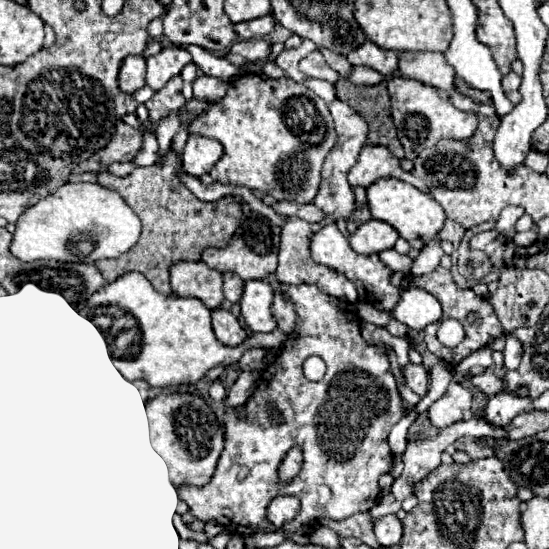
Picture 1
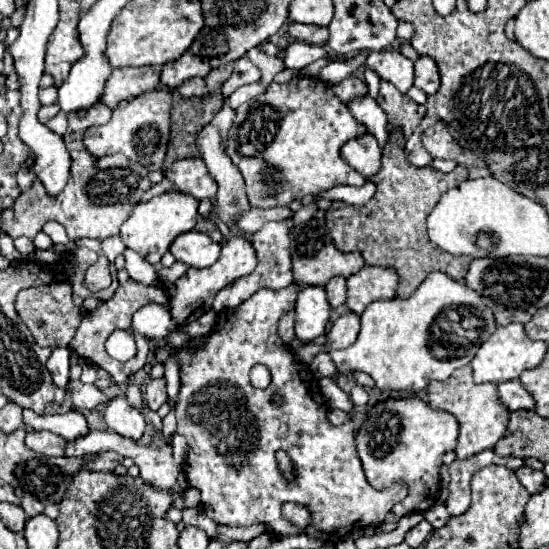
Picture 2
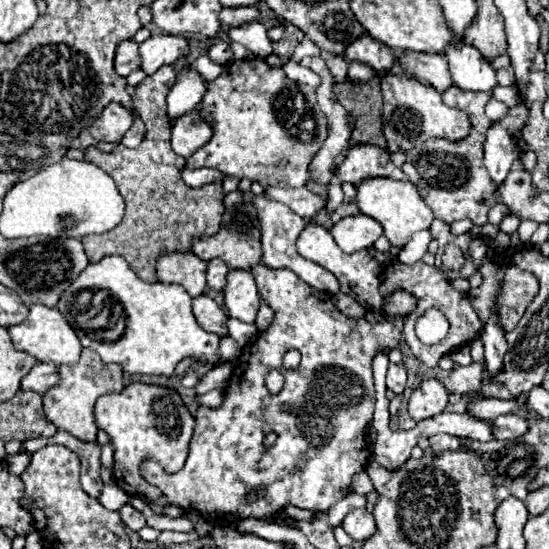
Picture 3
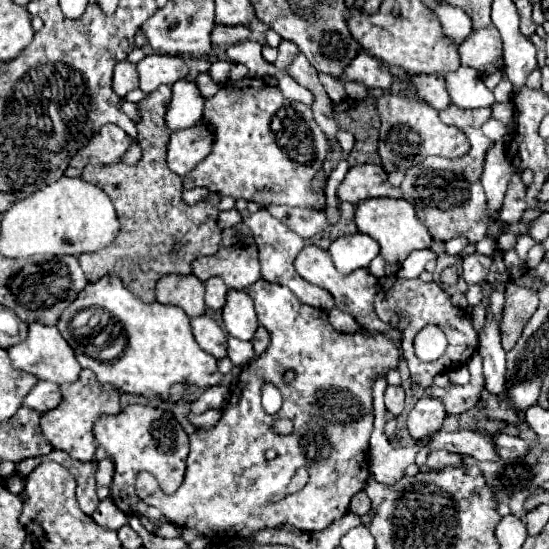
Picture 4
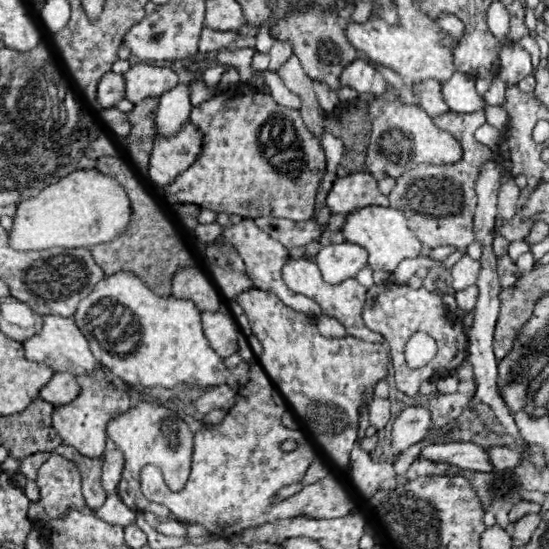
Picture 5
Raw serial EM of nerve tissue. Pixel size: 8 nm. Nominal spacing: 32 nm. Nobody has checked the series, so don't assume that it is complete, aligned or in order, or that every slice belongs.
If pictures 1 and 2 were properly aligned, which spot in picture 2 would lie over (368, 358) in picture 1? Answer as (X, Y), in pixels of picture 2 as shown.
(205, 368)

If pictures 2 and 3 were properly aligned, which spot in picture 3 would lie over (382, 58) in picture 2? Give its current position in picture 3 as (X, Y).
(170, 40)

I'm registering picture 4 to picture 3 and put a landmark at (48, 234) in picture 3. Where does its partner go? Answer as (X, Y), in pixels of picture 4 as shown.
(45, 253)

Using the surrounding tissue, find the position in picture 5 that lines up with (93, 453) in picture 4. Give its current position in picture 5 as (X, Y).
(102, 447)

